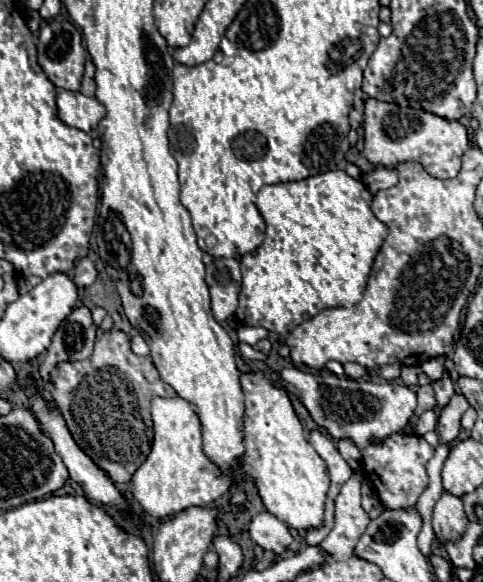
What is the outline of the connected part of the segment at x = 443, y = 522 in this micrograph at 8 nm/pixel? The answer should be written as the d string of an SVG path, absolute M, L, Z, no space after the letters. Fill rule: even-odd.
M443 490L441 498L437 500L433 508L433 530L435 536L445 542L445 540L457 540L465 528L467 528L467 518L463 512L463 502L455 494L449 494Z

